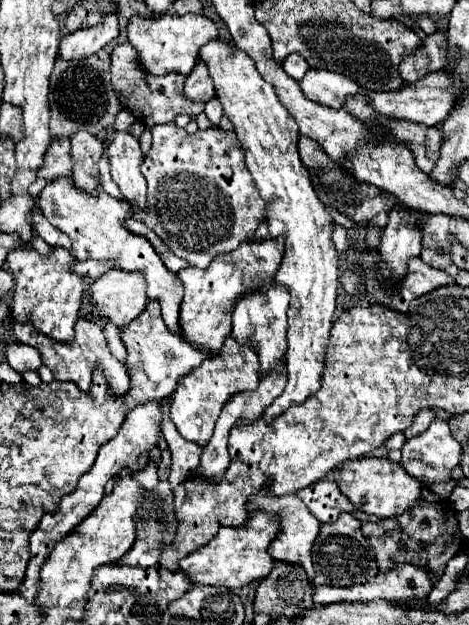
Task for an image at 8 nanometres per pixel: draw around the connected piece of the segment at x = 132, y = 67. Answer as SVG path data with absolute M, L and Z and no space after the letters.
M125 42L113 48L111 54L111 82L115 92L121 96L121 104L125 108L129 108L139 122L147 124L147 126L155 126L155 124L167 124L173 122L179 114L187 114L187 116L197 116L199 112L203 112L205 104L193 104L183 96L183 82L185 76L183 74L167 74L167 76L145 76L137 64L137 52L135 48Z

